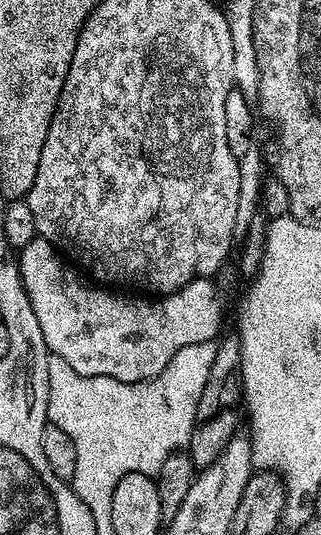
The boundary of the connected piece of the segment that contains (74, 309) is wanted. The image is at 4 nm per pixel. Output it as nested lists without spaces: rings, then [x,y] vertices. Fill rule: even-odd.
[[[36,236],[27,242],[27,246],[19,249],[19,263],[27,298],[31,298],[35,318],[43,330],[43,342],[47,342],[52,355],[63,358],[63,362],[67,362],[67,366],[71,366],[71,370],[81,376],[110,376],[119,382],[138,384],[141,380],[150,380],[163,374],[167,362],[171,362],[171,358],[175,358],[183,346],[207,344],[222,335],[221,292],[213,285],[212,279],[192,280],[177,292],[170,292],[160,298],[122,294],[90,282],[51,242],[41,236]]]

